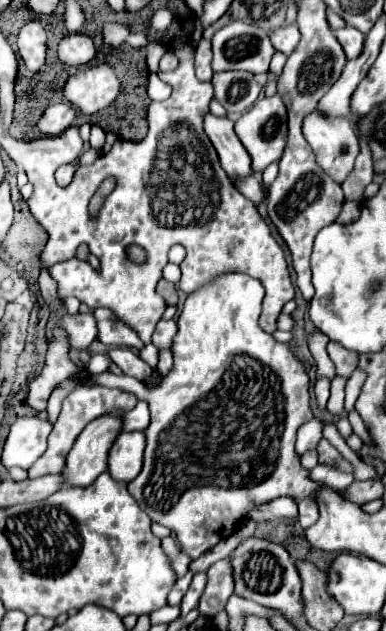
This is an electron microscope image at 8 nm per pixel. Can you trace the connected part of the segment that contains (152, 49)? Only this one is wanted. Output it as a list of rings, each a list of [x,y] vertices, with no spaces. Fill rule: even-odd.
[[[160,40],[148,41],[147,43],[147,57],[146,64],[149,73],[157,74],[159,72],[159,62],[162,56],[168,51]]]

